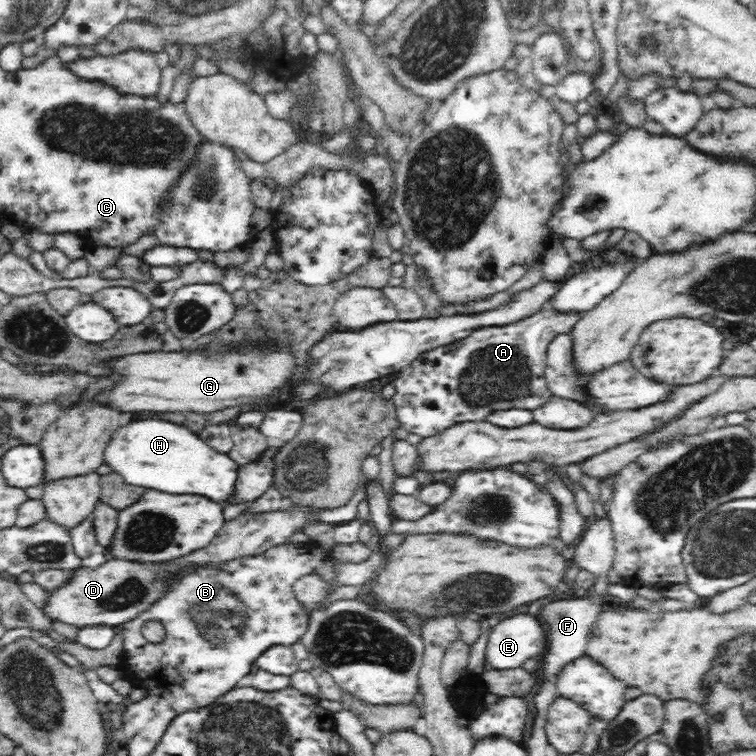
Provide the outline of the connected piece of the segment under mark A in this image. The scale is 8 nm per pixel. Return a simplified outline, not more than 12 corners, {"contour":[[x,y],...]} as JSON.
{"contour":[[543,307],[420,353],[392,383],[428,438],[554,397],[548,343],[580,314]]}

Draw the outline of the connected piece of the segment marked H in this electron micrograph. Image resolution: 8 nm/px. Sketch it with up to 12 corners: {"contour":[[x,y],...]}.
{"contour":[[120,426],[103,461],[130,486],[232,496],[239,469],[188,428]]}

